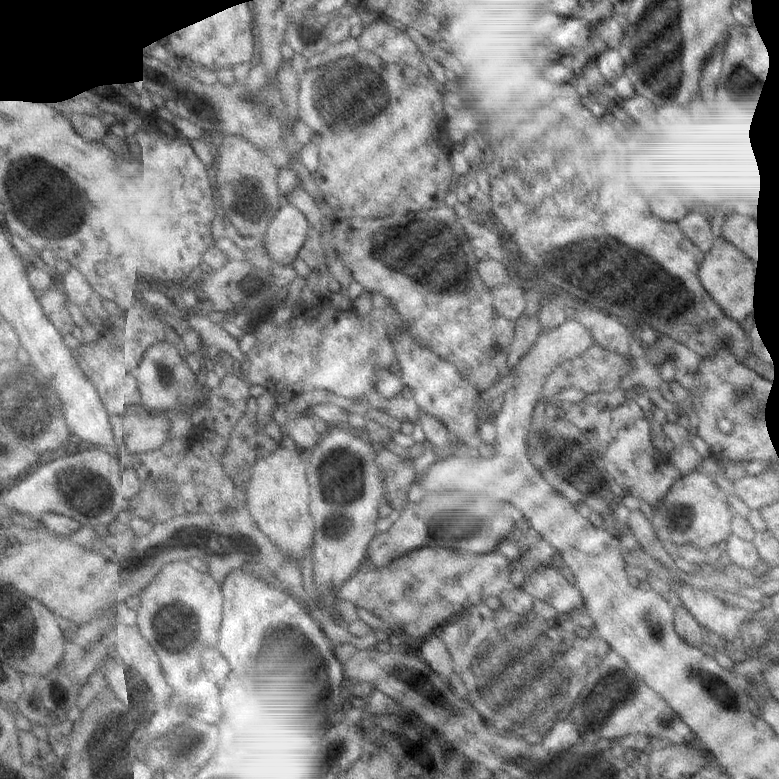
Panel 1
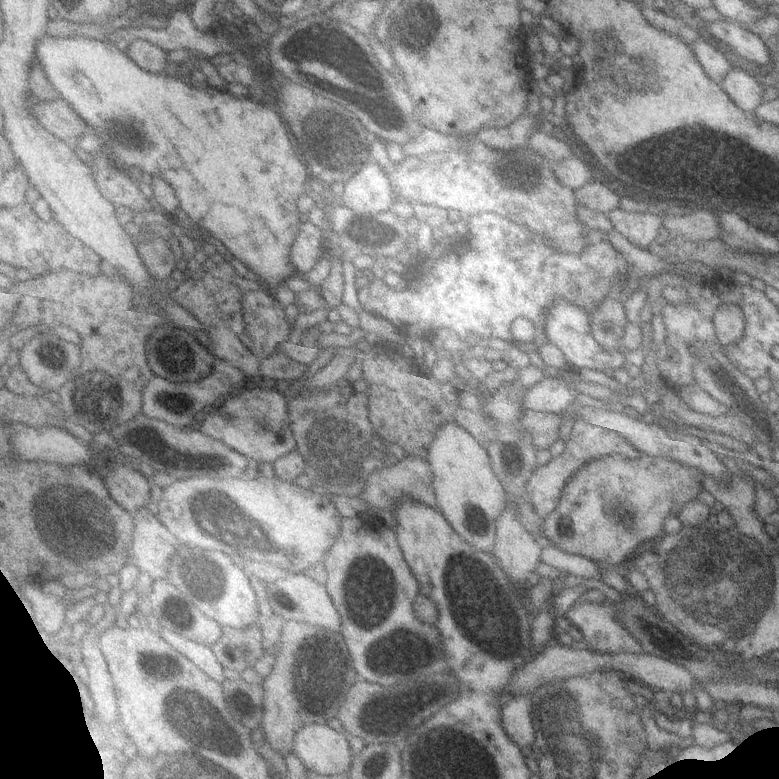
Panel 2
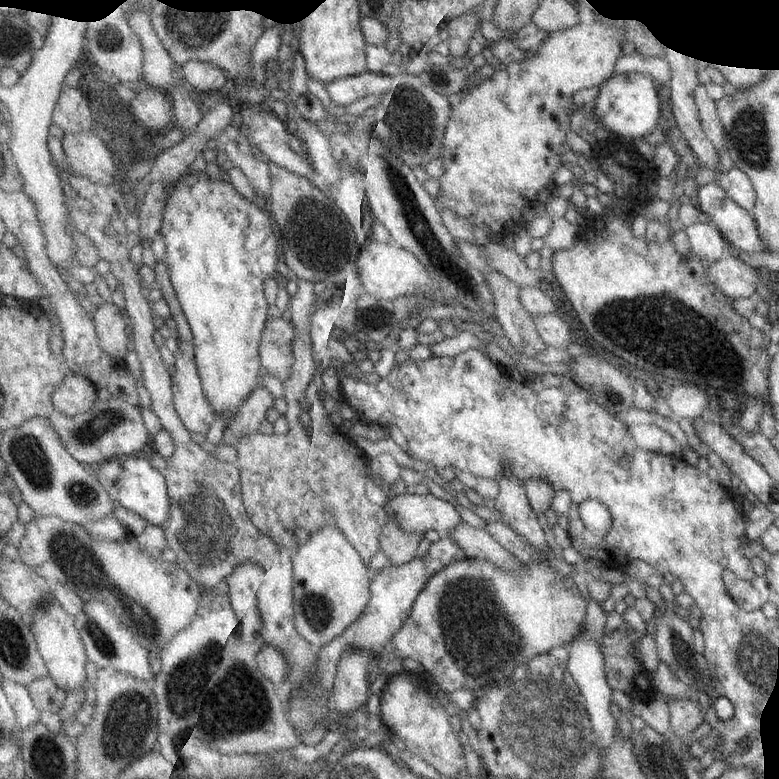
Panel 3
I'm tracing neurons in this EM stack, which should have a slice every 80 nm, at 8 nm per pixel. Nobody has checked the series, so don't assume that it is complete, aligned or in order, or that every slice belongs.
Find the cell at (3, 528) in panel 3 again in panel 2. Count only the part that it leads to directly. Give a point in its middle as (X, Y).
(131, 489)

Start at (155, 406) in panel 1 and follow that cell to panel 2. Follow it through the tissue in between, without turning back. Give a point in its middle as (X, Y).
(269, 329)

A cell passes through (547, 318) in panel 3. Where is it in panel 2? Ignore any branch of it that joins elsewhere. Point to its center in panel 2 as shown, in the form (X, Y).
(595, 196)

